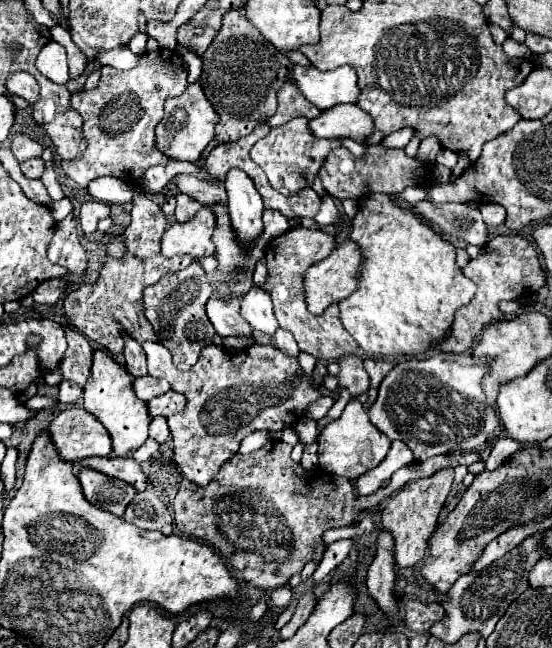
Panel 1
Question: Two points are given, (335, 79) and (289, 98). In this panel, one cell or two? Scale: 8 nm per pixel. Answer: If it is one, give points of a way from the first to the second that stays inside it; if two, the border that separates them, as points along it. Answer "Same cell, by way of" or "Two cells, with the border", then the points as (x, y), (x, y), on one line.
Two cells, with the border (290, 78), (296, 83), (300, 92), (306, 97), (306, 100), (323, 111)

